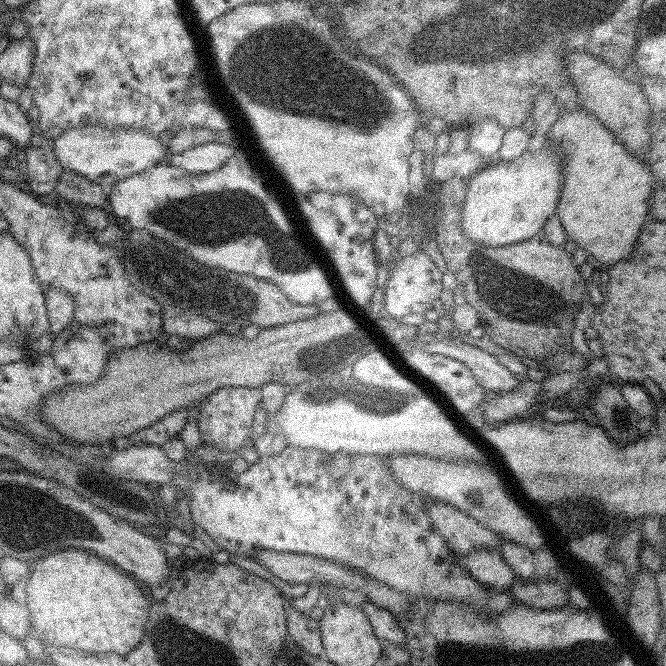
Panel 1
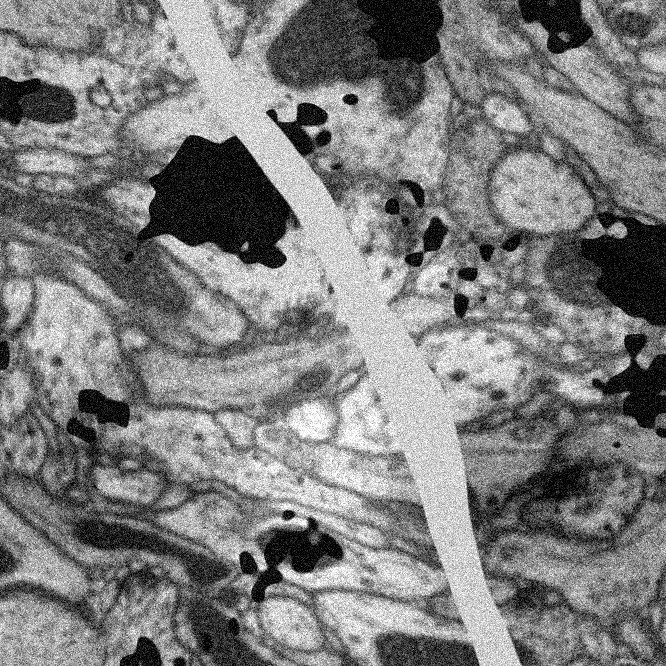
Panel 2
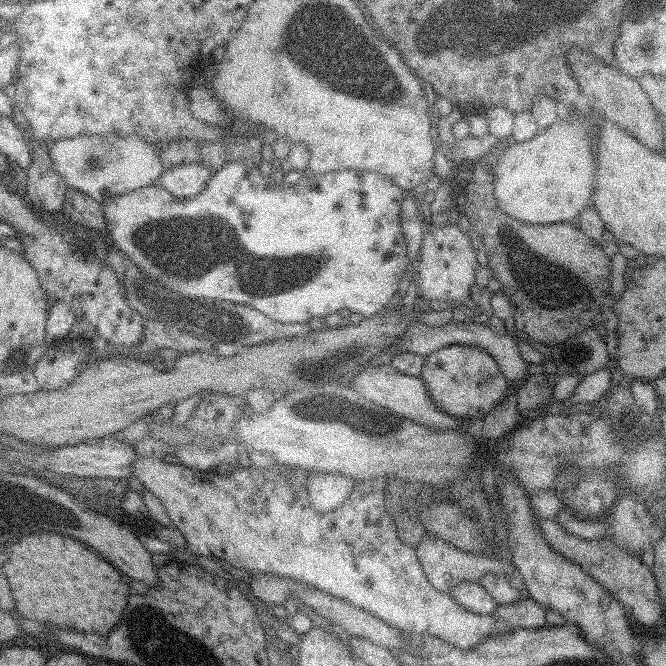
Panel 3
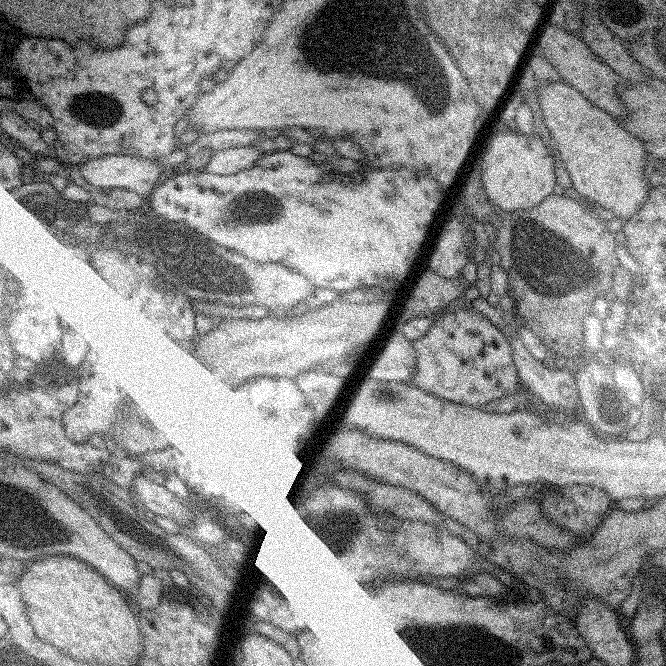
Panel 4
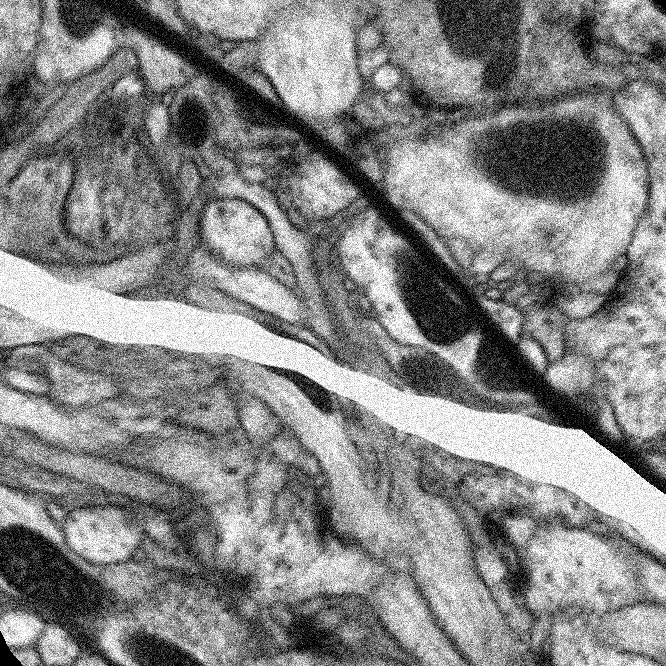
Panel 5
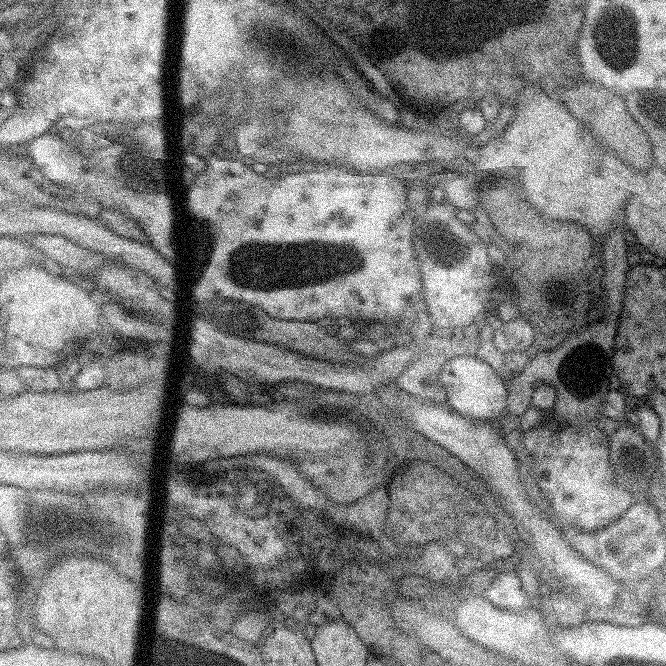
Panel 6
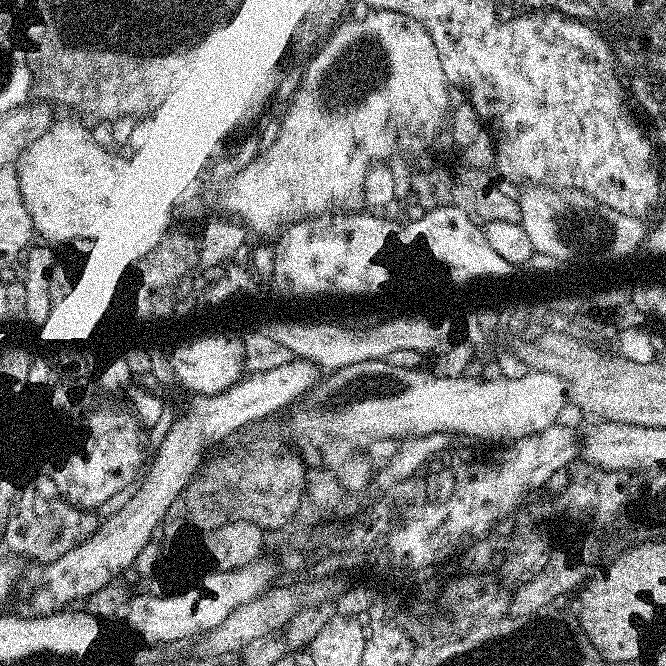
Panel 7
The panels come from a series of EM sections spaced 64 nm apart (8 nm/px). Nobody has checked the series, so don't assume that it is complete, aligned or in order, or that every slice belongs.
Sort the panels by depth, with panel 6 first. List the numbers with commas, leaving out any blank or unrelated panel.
6, 7, 5, 3, 1, 4, 2

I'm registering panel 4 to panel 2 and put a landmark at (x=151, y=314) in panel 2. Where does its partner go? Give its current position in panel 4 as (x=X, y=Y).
(x=213, y=296)

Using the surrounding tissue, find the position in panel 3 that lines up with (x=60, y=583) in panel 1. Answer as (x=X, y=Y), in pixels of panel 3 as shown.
(x=39, y=562)

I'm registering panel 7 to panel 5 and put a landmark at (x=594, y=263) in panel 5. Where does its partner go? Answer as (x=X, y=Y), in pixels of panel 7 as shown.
(x=443, y=115)

